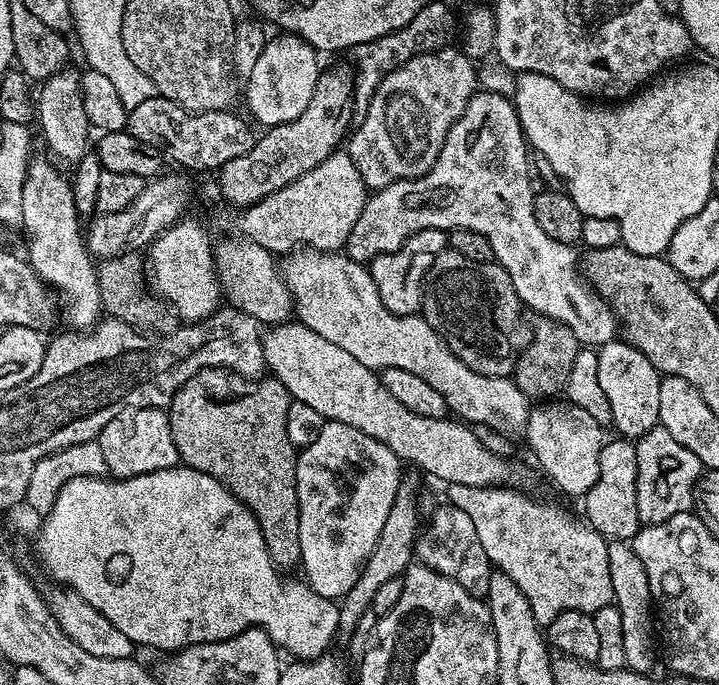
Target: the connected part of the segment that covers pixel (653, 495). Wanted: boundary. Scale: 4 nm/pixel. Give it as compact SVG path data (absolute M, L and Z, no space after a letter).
M654 427L635 441L638 454L638 514L641 525L666 522L674 514L682 514L693 507L696 484L702 475L700 460L682 446L662 427Z

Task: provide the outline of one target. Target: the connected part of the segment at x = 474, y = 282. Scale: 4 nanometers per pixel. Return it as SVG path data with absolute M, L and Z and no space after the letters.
M451 250L439 252L430 266L424 285L422 315L424 321L446 342L448 349L470 370L479 376L511 377L516 370L516 359L524 351L526 343L526 320L520 317L522 305L510 282L510 274L495 262L474 262Z

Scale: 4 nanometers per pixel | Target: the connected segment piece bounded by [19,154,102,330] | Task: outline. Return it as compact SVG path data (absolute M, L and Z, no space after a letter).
M33 155L28 164L26 186L22 188L19 203L22 228L28 231L29 236L26 259L49 289L56 291L57 288L68 299L62 312L68 315L68 324L72 327L69 329L88 330L102 316L100 283L96 277L98 268L83 240L82 228L80 232L82 219L76 212L69 177L64 177L51 164L53 161L44 156Z

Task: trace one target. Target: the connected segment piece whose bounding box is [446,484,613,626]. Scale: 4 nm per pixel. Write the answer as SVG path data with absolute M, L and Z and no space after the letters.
M450 484L446 491L447 503L458 506L458 510L463 510L470 522L474 522L474 530L478 530L478 539L482 541L488 561L518 582L541 626L554 622L554 618L566 610L594 614L613 603L607 561L609 541L591 526L567 520L562 513L523 496L512 486L479 488Z

